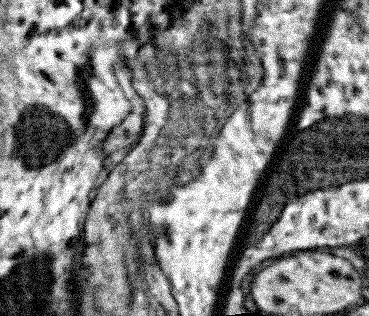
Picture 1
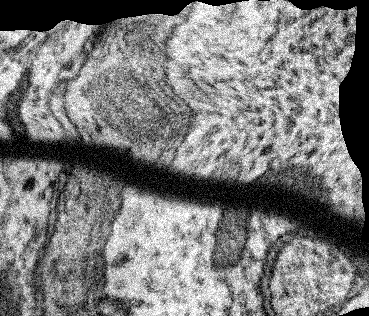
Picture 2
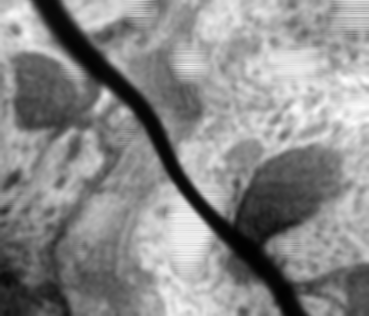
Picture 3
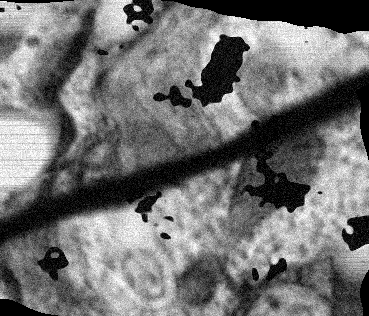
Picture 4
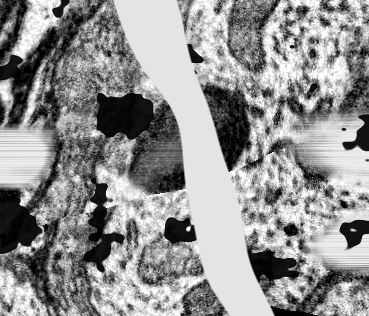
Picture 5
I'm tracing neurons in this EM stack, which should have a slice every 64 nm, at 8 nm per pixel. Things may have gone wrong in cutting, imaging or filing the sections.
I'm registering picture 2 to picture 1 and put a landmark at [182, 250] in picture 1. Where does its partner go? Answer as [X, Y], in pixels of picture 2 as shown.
[142, 264]

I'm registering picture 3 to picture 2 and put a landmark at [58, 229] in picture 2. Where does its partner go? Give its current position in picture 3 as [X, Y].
[90, 211]

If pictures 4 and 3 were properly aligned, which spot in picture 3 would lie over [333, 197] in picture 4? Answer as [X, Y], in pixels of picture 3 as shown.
[338, 219]

